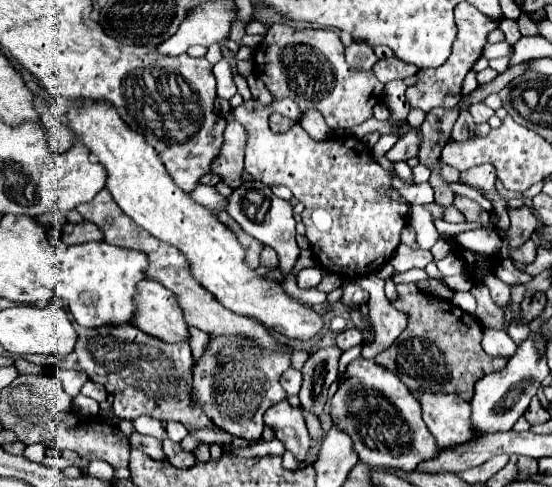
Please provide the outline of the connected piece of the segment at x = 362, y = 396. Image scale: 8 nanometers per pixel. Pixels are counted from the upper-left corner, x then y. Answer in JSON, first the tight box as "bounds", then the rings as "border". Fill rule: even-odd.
{"bounds":[330,359,438,471],"border":[[[354,359],[340,377],[338,391],[330,399],[332,425],[352,437],[358,459],[370,467],[414,471],[420,461],[432,459],[438,445],[422,421],[422,409],[410,389],[372,359]],[[378,403],[378,405],[372,405]]]}

